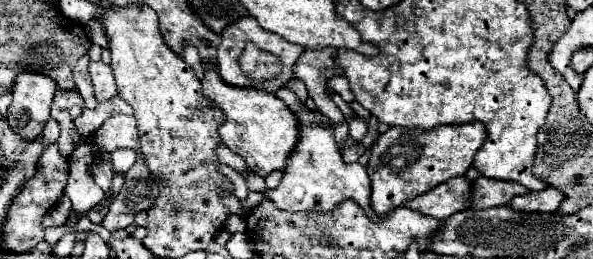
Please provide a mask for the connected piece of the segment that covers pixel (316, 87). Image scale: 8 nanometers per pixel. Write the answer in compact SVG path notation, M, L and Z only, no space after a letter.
M334 48L306 50L302 54L302 58L298 60L298 64L294 66L294 76L306 84L308 94L312 96L312 100L316 102L316 106L322 114L326 114L334 122L344 122L344 116L340 114L338 106L332 100L328 100L328 96L324 94L326 82L332 76L344 74L342 66L338 66L334 62L334 58L336 58Z

